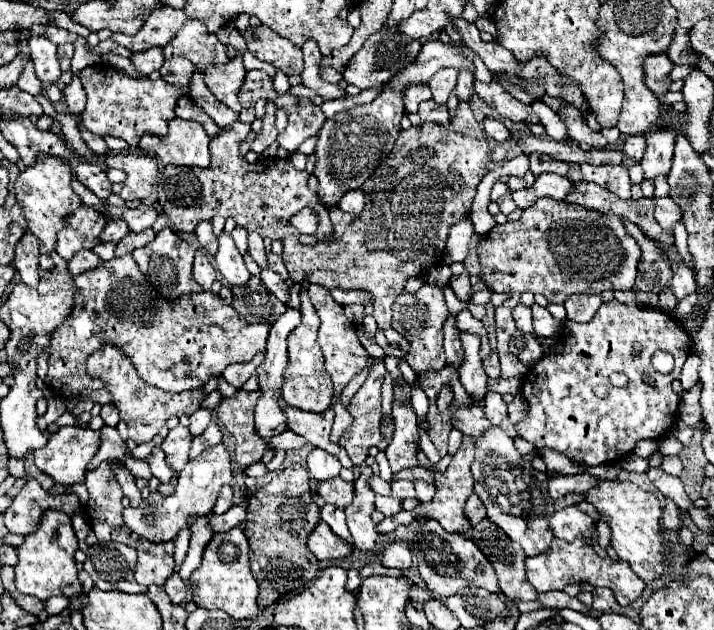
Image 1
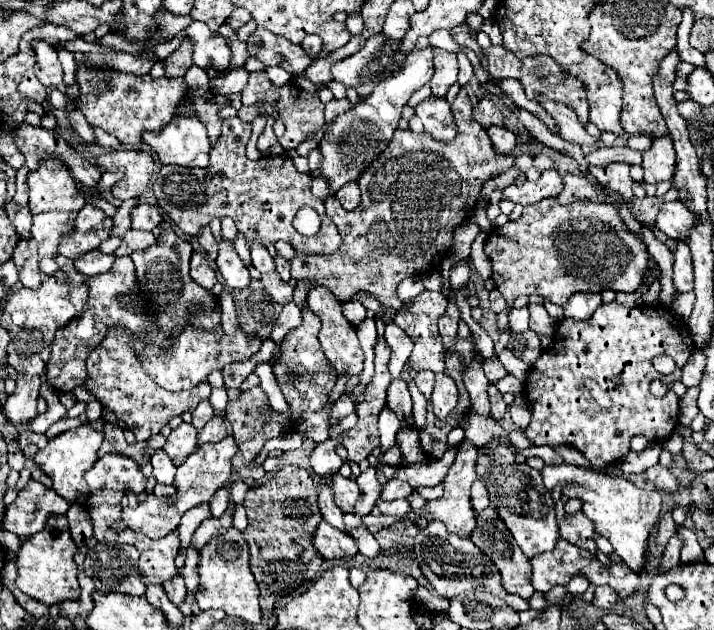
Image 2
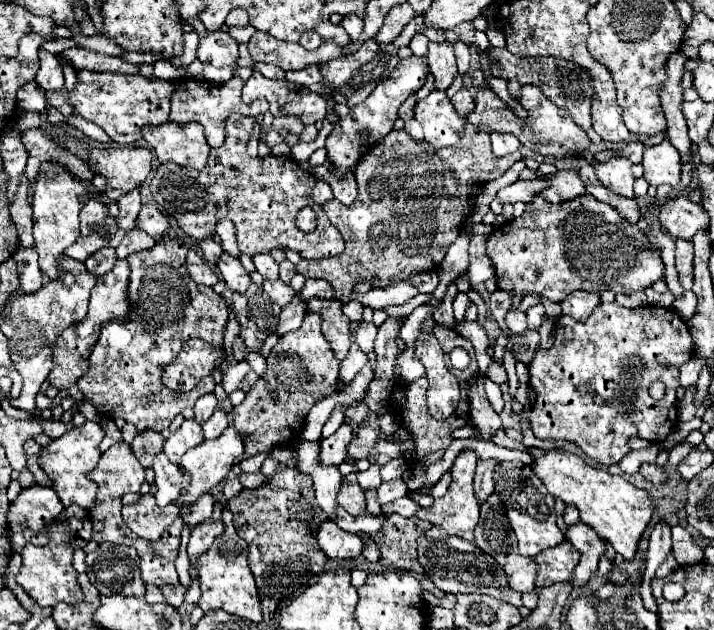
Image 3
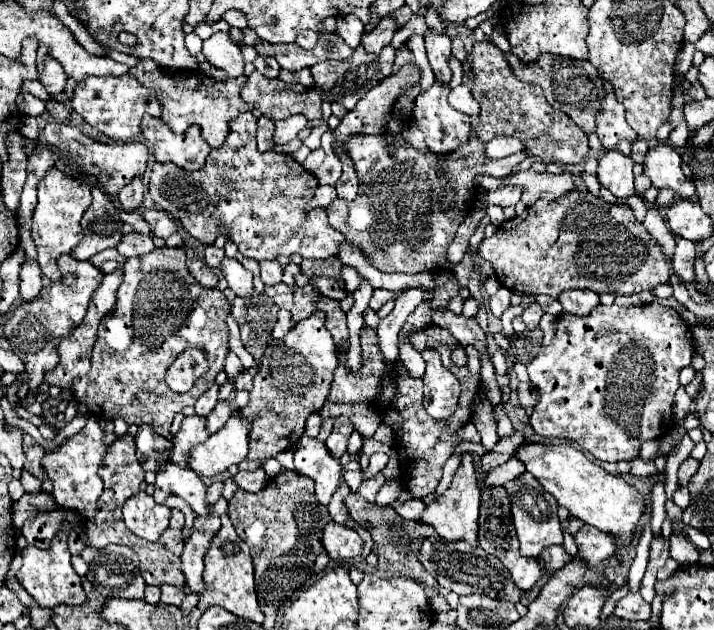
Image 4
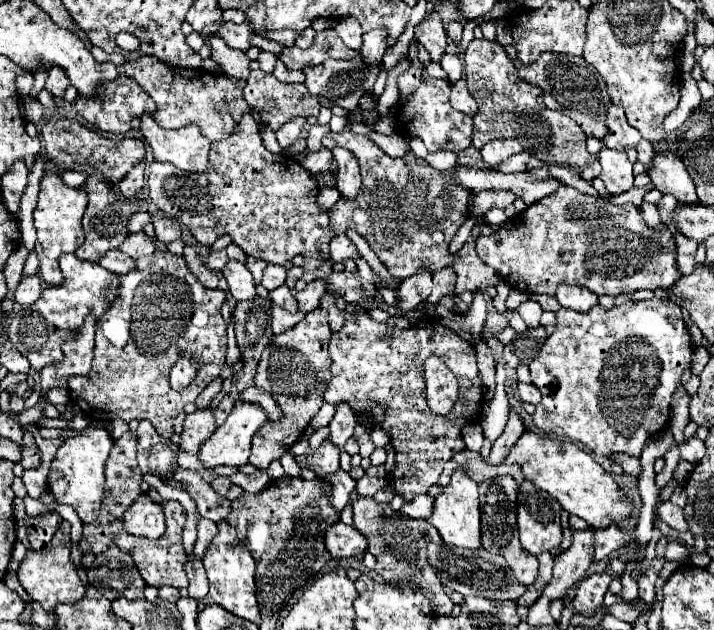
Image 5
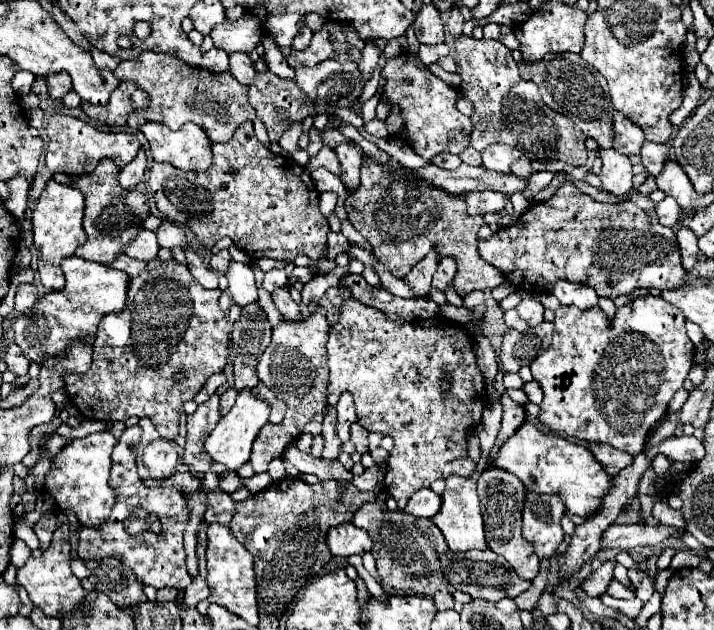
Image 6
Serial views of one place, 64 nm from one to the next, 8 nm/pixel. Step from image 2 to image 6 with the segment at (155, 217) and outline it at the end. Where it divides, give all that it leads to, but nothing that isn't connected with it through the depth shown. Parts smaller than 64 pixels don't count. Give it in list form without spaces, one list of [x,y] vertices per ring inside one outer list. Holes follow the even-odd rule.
[[[164,220],[162,226],[158,228],[156,232],[158,236],[158,244],[160,248],[166,248],[166,250],[172,250],[172,248],[186,248],[188,246],[188,240],[186,240],[186,234],[180,226]]]

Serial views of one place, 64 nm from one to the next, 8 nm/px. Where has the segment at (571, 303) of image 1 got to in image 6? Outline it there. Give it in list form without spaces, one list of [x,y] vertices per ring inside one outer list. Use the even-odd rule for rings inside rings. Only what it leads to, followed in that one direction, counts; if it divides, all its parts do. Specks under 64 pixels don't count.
[[[558,280],[552,294],[560,300],[560,304],[566,306],[578,306],[580,310],[588,310],[598,304],[598,294],[594,288],[588,288],[586,284],[570,282],[570,280]]]

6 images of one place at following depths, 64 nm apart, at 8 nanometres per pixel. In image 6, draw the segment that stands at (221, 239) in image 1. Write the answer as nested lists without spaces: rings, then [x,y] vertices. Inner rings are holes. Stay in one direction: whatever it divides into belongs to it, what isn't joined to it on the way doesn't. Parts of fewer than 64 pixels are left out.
[[[232,262],[230,268],[228,268],[228,272],[226,272],[226,278],[230,282],[228,292],[230,292],[232,300],[238,306],[248,306],[250,302],[258,300],[258,296],[256,296],[256,284],[254,284],[254,274],[252,274],[252,270],[250,270],[248,264]]]

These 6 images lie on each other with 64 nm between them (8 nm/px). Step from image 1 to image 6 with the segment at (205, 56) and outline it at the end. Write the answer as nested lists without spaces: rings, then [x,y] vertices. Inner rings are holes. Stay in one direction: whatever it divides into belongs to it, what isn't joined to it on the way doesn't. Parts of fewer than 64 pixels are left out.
[[[234,52],[234,54],[230,54],[230,72],[236,76],[236,80],[240,82],[240,84],[250,84],[254,78],[256,78],[256,74],[258,74],[258,70],[254,68],[254,62],[250,60],[250,56],[248,54],[242,54],[242,52]]]

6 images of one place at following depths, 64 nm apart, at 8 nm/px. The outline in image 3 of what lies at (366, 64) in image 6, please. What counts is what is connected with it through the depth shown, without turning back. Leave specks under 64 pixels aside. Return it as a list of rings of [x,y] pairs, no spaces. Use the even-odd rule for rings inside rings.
[[[404,2],[404,4],[398,6],[396,10],[388,12],[388,16],[384,18],[384,24],[382,24],[382,28],[378,30],[378,34],[374,36],[374,40],[376,40],[378,44],[390,44],[390,42],[402,32],[404,24],[406,24],[412,16],[414,16],[414,10],[412,10],[412,6],[410,6],[408,2]]]

